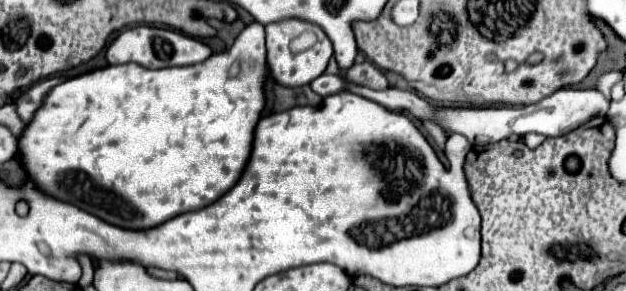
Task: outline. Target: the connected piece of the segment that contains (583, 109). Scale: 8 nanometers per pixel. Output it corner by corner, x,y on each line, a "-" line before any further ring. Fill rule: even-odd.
322,74
312,82
312,88
324,98
334,92
350,90
354,94
360,94
368,100
374,100
382,104
388,110
408,110
412,116
418,120
430,120
438,124
446,132
458,132
464,134
472,144
484,146
492,142
500,142
504,138
510,138
512,134
524,136
528,132
538,132
544,136
564,136
582,124
586,124
594,116
604,116
606,110
610,108
610,100
606,100
604,94
598,90
580,90
580,88
562,88
548,98
540,100
538,104
530,106
490,106
490,108
452,108
452,106
436,106
430,100
410,92
410,90
400,90
400,88
390,88
390,90
370,90
368,86
354,86
354,82
342,78
340,74

